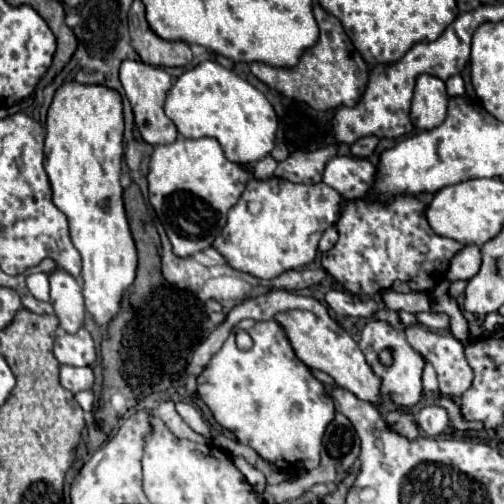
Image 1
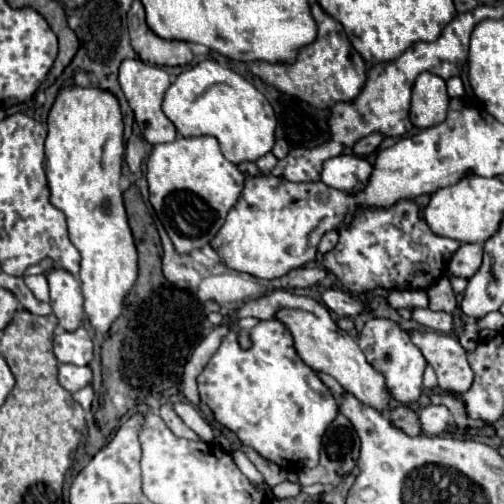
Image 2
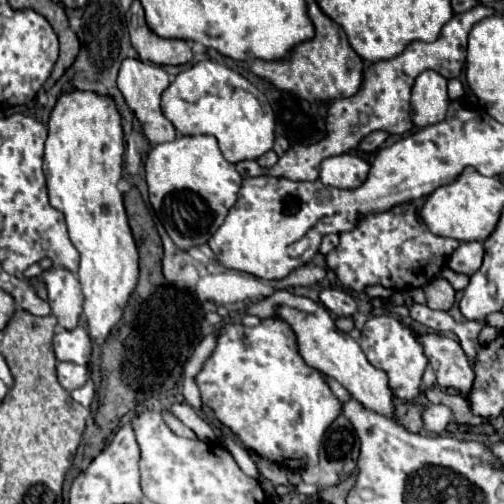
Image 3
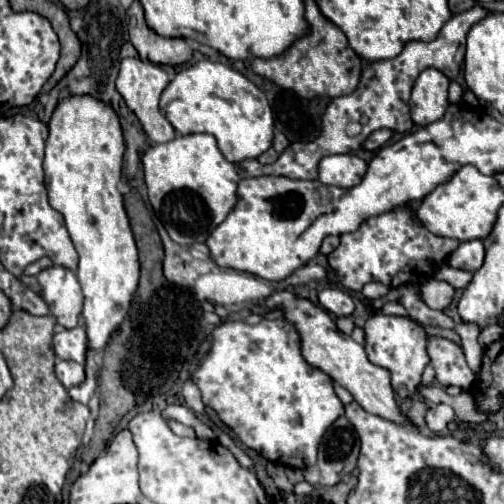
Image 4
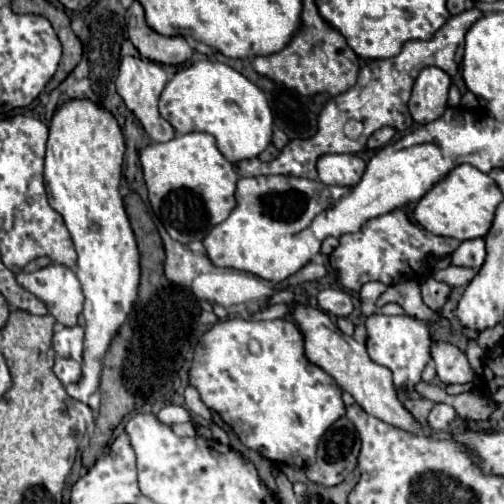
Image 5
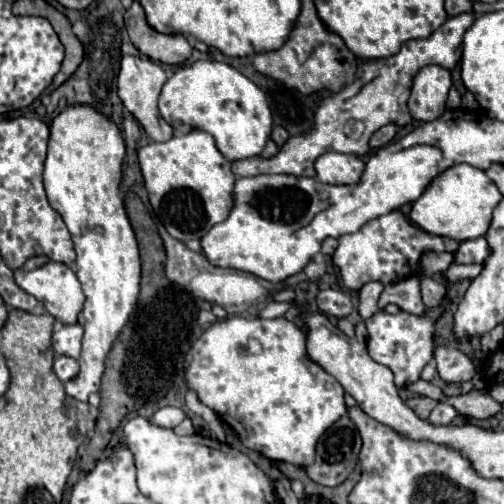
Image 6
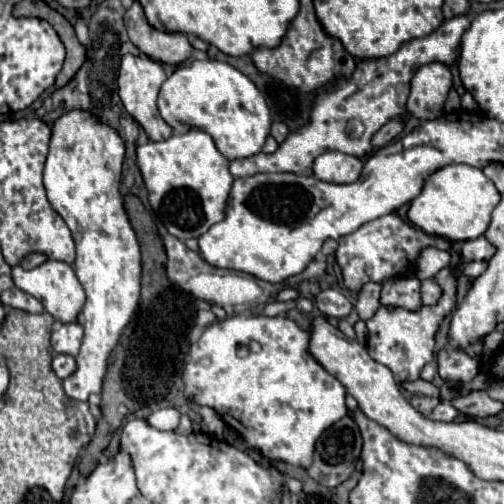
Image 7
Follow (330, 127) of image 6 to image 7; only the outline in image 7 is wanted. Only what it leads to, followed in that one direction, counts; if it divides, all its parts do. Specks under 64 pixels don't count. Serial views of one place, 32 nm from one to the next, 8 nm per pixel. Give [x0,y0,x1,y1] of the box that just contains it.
[230,16,470,176]

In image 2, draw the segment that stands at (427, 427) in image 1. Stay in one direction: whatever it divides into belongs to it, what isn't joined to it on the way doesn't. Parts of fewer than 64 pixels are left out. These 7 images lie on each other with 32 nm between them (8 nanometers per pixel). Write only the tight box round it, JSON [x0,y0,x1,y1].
[418,406,450,436]

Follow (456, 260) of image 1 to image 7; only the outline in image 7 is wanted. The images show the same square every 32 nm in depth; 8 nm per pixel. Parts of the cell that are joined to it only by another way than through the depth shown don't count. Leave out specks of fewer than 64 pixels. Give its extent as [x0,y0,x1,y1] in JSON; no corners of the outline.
[460,236,494,262]

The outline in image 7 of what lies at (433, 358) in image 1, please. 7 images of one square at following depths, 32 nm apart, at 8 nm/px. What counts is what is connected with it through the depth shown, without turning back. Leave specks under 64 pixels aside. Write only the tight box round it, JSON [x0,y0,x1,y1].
[438,348,478,382]

